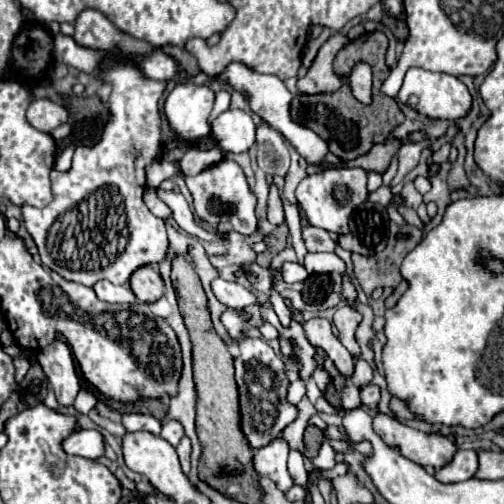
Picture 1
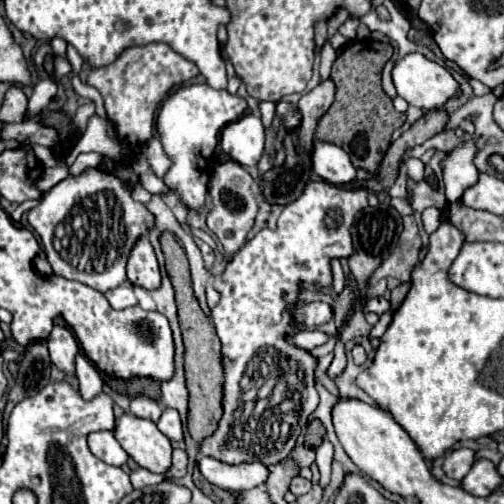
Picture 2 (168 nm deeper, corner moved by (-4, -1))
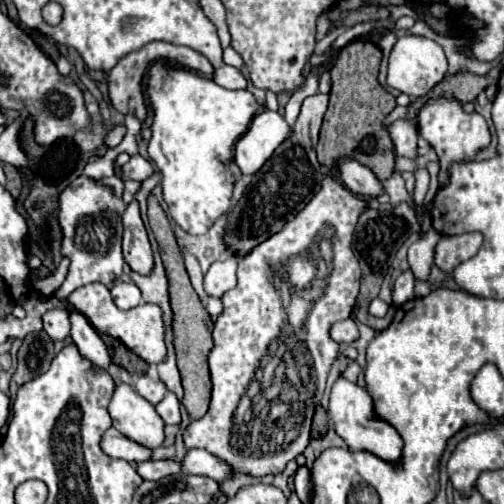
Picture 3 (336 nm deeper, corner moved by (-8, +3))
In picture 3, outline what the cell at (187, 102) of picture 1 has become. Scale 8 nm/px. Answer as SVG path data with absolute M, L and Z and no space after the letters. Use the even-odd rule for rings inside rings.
M152 64L148 70L146 92L152 108L152 138L148 142L150 160L158 166L162 174L162 198L168 206L168 216L176 226L188 234L206 234L208 228L228 212L230 198L236 180L242 176L238 164L234 162L234 144L248 130L258 104L250 90L226 90L214 80L200 78L200 74L186 68L166 68L162 64Z

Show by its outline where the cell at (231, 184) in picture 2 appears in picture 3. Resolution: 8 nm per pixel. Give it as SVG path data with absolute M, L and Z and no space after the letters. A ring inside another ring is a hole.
M228 252L222 260L210 266L210 270L204 276L204 290L208 296L222 298L224 292L236 286L236 264L238 264L236 256Z

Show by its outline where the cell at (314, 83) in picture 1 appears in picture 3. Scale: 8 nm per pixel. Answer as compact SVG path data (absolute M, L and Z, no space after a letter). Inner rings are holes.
M314 94L304 100L302 112L292 128L292 136L276 148L276 156L272 156L260 172L254 174L248 192L238 200L232 214L228 216L228 226L224 234L226 248L236 256L246 256L256 248L256 244L262 244L268 240L268 236L280 232L284 224L300 212L312 200L312 196L320 190L320 184L324 180L324 174L320 172L320 164L316 160L316 142L318 142L318 130L322 124L322 116L328 108L328 94Z

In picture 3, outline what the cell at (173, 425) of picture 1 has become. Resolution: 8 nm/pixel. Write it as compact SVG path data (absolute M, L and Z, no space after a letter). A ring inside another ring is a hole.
M166 392L164 400L160 400L160 404L156 404L156 412L160 414L160 418L166 424L180 424L180 404L174 392Z

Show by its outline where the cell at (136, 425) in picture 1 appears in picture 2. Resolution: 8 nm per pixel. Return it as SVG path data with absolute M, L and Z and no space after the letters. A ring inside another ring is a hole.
M136 396L136 398L132 398L132 404L130 404L128 412L132 416L136 416L136 418L146 418L146 420L158 422L162 408L158 406L158 402L154 402L154 400L146 398L146 396Z

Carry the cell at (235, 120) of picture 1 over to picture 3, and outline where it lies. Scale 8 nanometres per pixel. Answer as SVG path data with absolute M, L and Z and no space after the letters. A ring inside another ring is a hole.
M260 112L248 132L236 142L236 164L244 174L256 174L274 150L292 134L292 128L278 112Z

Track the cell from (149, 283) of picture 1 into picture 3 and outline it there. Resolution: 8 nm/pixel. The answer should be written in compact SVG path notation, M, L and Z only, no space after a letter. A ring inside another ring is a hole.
M130 200L128 208L124 208L122 224L124 224L122 254L124 254L126 264L138 274L148 274L154 266L154 258L152 258L148 234L146 234L144 222L140 218L136 200Z

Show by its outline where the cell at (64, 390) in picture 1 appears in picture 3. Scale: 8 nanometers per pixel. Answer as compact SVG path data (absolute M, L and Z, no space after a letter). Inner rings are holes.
M52 308L52 310L44 312L42 322L44 322L44 332L54 342L68 338L68 334L70 334L70 320L68 320L68 312L64 308Z

